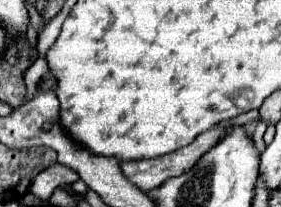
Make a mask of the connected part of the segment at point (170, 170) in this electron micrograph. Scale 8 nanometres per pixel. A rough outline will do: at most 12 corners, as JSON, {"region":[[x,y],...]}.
{"region":[[203,131],[193,143],[155,159],[123,161],[139,189],[189,171],[223,137]]}

